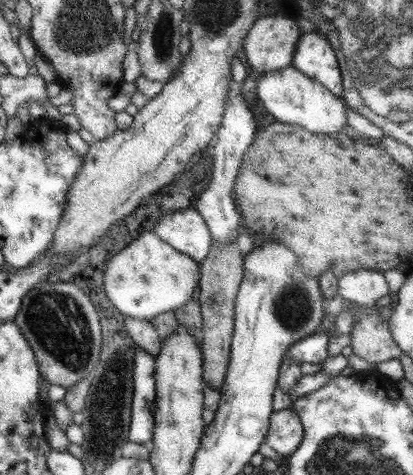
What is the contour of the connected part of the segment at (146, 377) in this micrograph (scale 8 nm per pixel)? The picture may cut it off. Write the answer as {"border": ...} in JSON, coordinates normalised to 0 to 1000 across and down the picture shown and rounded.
{"border":[[[332,731],[327,773],[322,773],[320,855],[315,857],[312,928],[322,933],[366,931],[370,916],[370,867],[375,754]]]}

